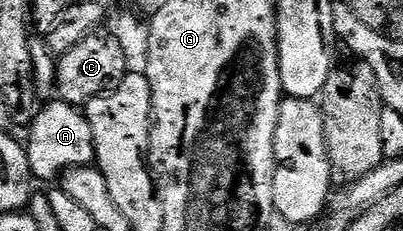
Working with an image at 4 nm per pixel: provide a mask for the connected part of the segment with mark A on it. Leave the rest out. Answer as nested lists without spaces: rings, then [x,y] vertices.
[[[60,99],[42,104],[32,125],[28,126],[27,133],[29,170],[38,182],[49,181],[52,177],[54,180],[69,169],[80,169],[94,164],[95,143],[91,135],[91,123],[76,105],[69,105]]]

